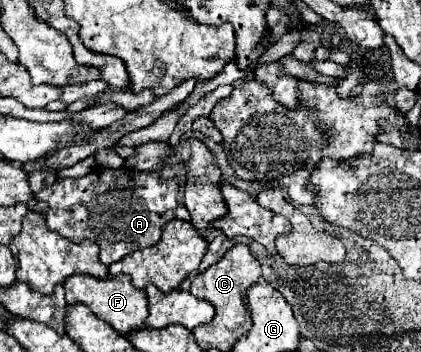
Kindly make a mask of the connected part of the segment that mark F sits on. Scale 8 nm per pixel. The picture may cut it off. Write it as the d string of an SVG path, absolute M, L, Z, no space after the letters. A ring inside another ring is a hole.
M77 274L65 280L65 292L67 292L67 304L85 304L95 316L111 324L119 334L127 336L133 330L141 330L143 322L147 318L147 296L145 290L137 290L131 284L131 278L127 274L109 276L105 280L91 278L85 274Z

